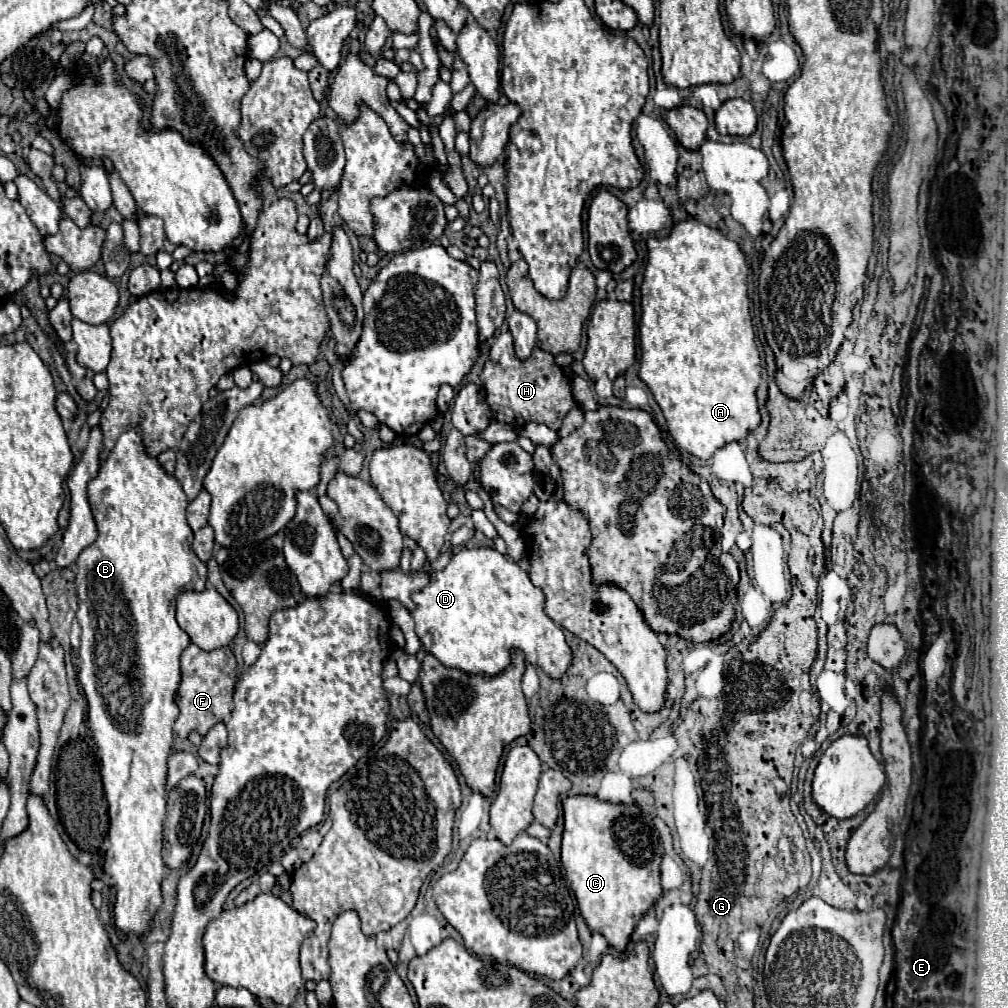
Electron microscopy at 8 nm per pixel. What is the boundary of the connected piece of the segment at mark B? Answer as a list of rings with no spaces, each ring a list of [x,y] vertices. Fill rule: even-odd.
[[[139,429],[121,433],[115,449],[101,463],[99,475],[89,483],[89,503],[99,537],[77,559],[77,595],[81,625],[79,683],[89,703],[89,729],[97,743],[101,781],[109,805],[109,833],[103,869],[111,875],[117,891],[113,921],[123,933],[145,935],[149,923],[163,903],[161,881],[165,865],[161,859],[163,819],[167,803],[167,757],[173,743],[173,723],[179,715],[177,697],[181,683],[179,657],[191,643],[175,621],[175,599],[181,591],[203,591],[207,565],[191,549],[193,531],[185,519],[187,497],[173,475],[167,475],[157,459],[147,457]]]

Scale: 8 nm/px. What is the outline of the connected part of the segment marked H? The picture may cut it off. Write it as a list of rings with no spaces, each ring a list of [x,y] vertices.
[[[501,331],[491,345],[489,361],[483,367],[481,383],[485,389],[485,401],[493,411],[495,421],[511,425],[515,431],[521,431],[527,423],[543,423],[549,429],[559,431],[565,415],[575,407],[571,395],[571,383],[553,361],[553,355],[536,346],[530,358],[519,361],[513,351],[513,337],[509,331]]]

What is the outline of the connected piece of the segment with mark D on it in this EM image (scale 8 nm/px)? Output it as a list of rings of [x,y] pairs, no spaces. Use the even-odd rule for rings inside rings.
[[[491,547],[457,551],[445,569],[431,575],[431,581],[423,591],[413,593],[413,601],[417,607],[411,615],[415,619],[415,633],[419,635],[423,649],[433,653],[447,667],[457,667],[467,673],[497,675],[509,665],[511,649],[525,651],[525,663],[541,667],[551,679],[561,679],[571,665],[573,651],[565,641],[563,629],[555,625],[543,611],[543,591],[531,583],[529,575],[517,563],[509,561]]]

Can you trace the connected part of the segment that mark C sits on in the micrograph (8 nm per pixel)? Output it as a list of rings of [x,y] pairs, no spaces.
[[[585,795],[567,797],[563,801],[563,813],[565,813],[565,831],[563,831],[561,863],[565,867],[565,875],[571,883],[571,889],[577,897],[581,917],[585,919],[587,927],[591,931],[601,933],[611,947],[615,947],[617,951],[625,951],[639,919],[663,895],[659,883],[659,865],[663,857],[663,847],[659,845],[657,833],[651,827],[651,817],[647,817],[637,805],[625,805],[625,803],[615,805]]]

